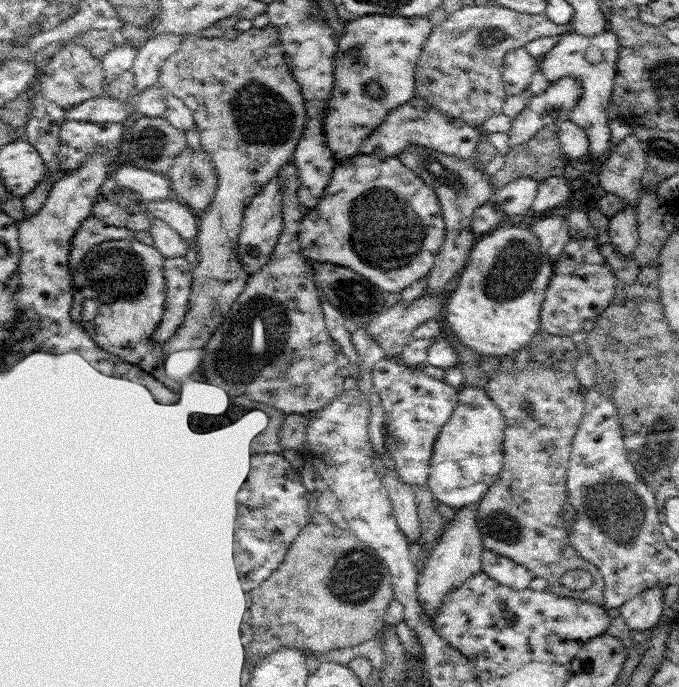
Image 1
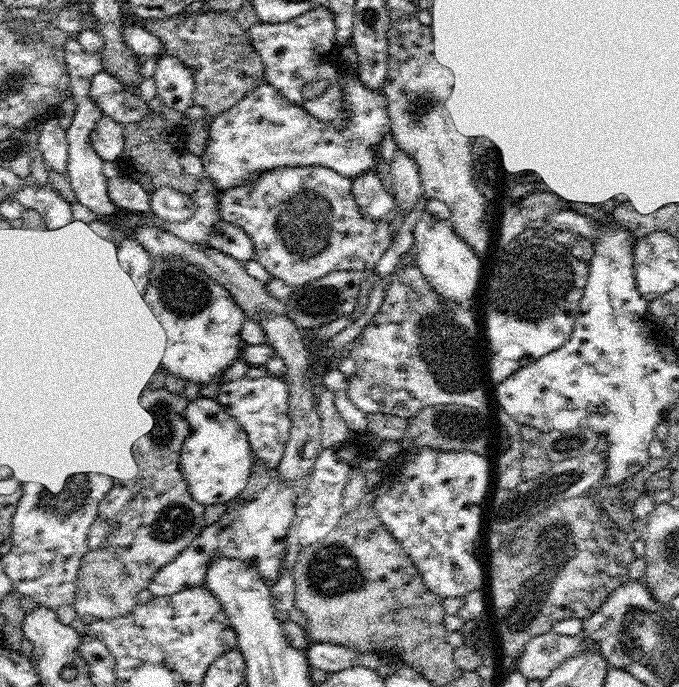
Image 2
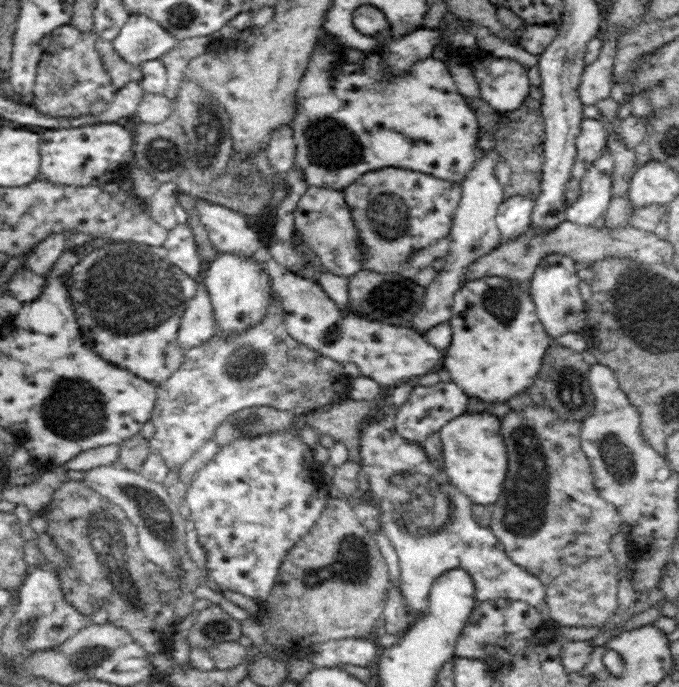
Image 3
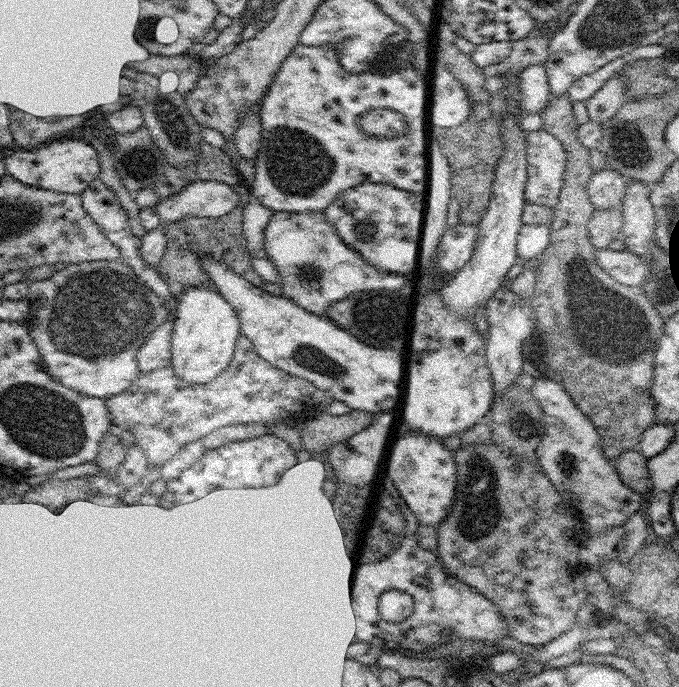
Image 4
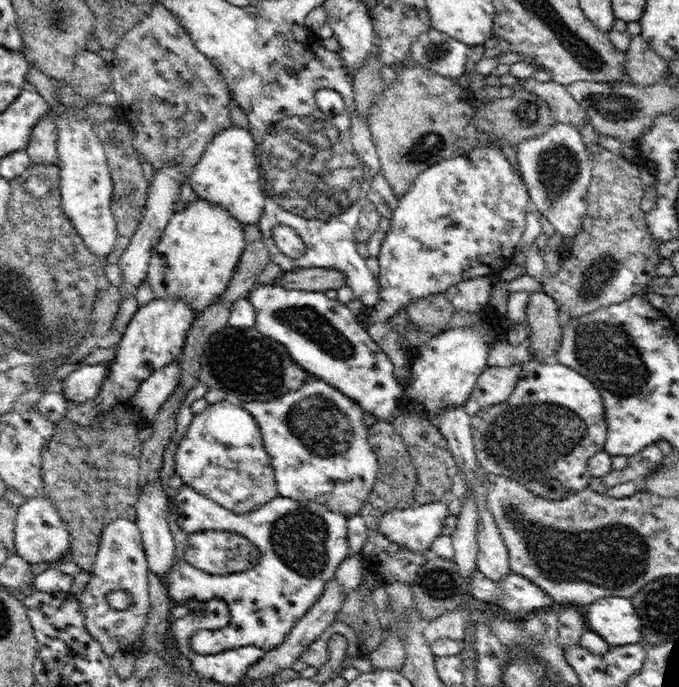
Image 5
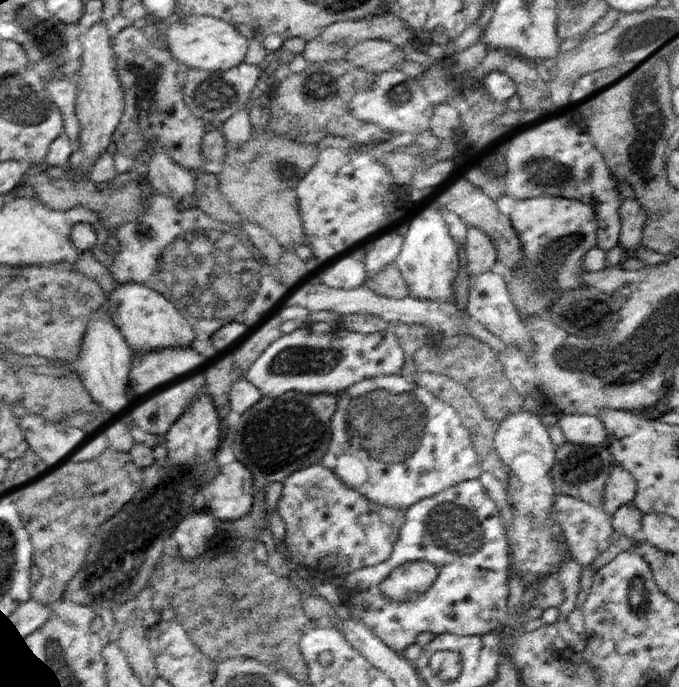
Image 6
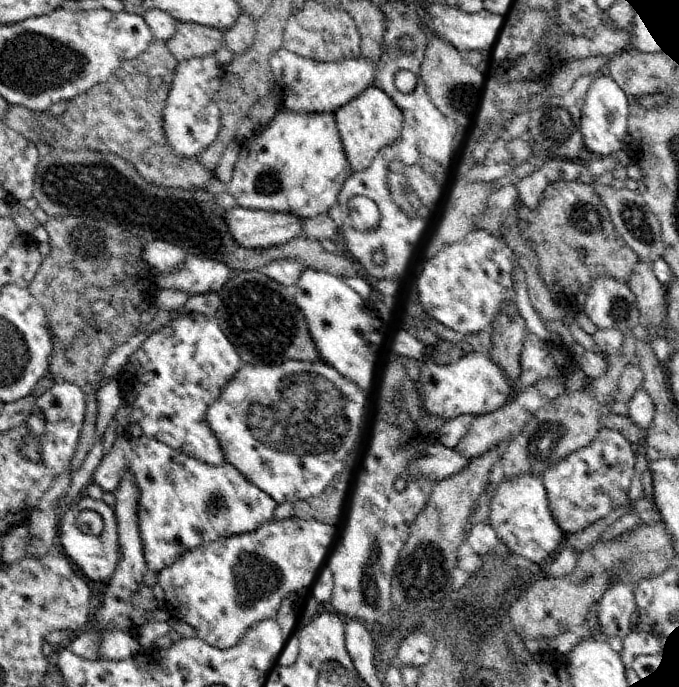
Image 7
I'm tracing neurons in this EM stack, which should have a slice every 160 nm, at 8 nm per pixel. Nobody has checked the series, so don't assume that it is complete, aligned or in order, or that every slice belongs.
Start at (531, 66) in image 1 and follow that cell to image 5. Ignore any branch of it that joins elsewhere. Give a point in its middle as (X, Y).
(119, 562)

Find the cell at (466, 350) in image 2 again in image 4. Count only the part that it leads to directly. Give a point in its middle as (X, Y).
(165, 413)

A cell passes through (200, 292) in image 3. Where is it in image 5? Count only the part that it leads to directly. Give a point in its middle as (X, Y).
(493, 384)

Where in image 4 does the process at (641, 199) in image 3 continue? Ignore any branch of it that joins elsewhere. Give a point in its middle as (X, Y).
(607, 188)

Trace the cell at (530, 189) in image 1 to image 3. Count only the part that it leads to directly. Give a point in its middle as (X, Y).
(515, 216)

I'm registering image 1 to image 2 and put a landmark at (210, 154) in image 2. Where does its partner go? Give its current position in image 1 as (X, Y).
(477, 153)

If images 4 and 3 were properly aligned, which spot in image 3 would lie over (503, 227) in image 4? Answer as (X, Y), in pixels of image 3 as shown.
(552, 210)

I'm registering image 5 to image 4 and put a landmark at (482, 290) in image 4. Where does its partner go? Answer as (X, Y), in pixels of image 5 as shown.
(134, 358)

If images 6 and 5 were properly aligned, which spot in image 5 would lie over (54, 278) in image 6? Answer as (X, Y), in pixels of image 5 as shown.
(195, 63)

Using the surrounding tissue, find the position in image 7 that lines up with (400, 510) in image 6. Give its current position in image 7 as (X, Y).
(219, 448)

